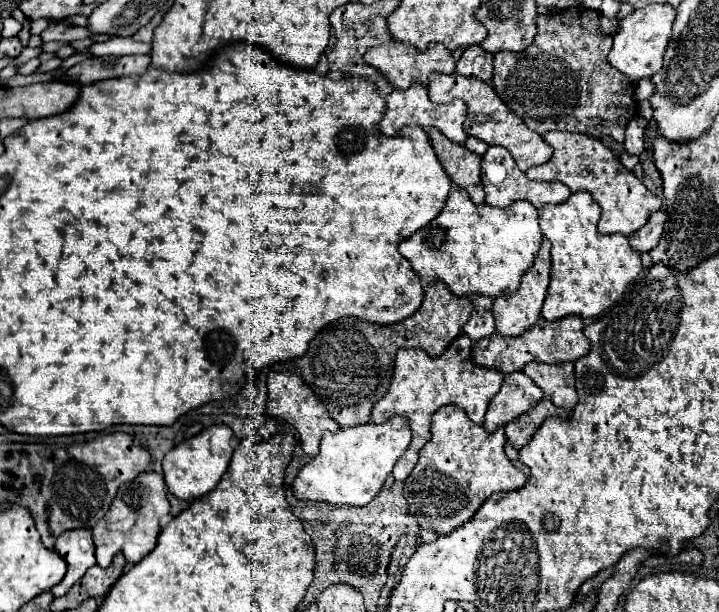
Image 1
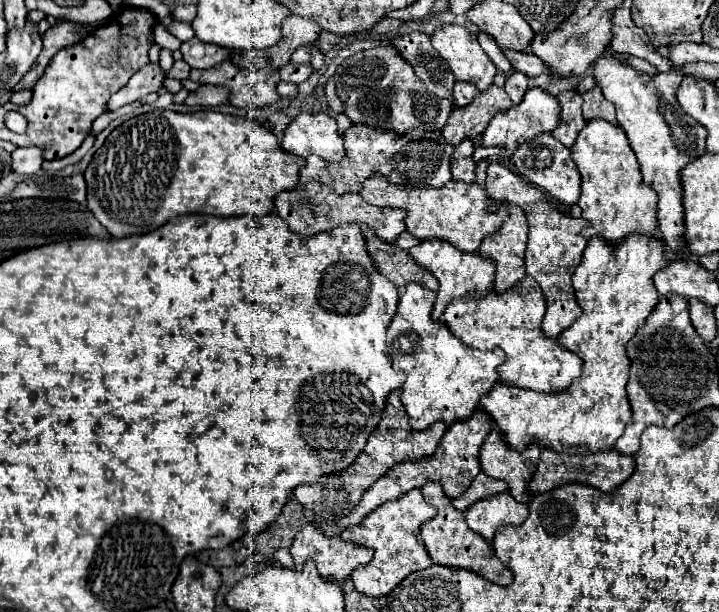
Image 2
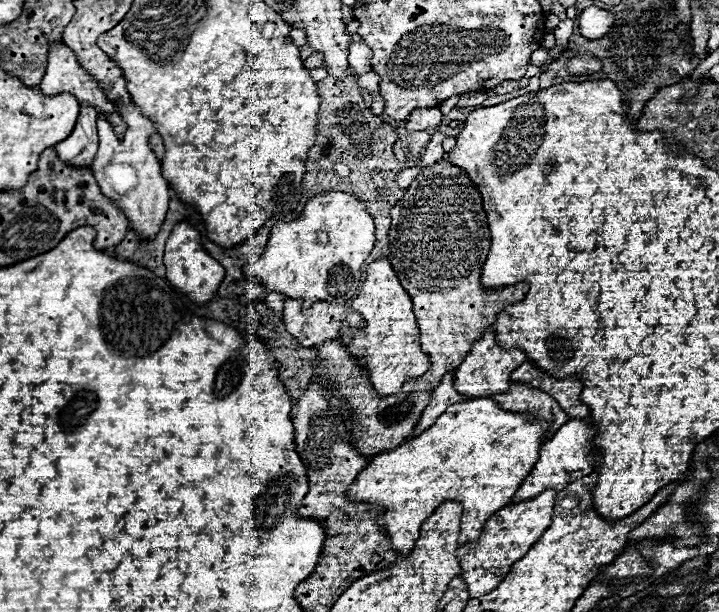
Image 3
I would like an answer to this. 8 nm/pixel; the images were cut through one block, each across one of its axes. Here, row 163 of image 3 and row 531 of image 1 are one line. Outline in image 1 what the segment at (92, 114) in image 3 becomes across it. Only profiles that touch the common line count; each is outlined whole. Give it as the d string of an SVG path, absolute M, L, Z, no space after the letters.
M78 528L78 530L66 530L56 538L54 550L68 562L68 572L62 578L60 584L56 584L50 592L54 596L62 596L68 592L72 584L76 584L84 572L96 564L94 558L94 542L92 542L92 530L90 528Z

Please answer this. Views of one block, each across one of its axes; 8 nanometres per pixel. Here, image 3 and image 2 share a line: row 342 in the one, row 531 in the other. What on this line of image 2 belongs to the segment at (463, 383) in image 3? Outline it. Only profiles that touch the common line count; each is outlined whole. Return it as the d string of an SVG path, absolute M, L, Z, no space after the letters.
M508 492L484 498L464 512L470 530L492 542L494 534L504 526L520 526L528 518L528 506L516 502Z

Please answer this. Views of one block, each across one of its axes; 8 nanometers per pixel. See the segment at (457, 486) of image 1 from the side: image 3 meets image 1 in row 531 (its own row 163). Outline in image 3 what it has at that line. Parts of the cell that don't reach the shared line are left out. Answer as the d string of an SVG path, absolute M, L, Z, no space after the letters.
M438 160L422 168L420 174L414 178L414 182L408 186L404 198L396 202L390 216L392 216L392 228L390 228L392 268L414 302L414 312L420 328L420 346L432 358L430 370L424 372L424 376L404 382L402 390L404 392L434 390L446 372L452 372L454 368L460 366L464 356L470 352L472 342L480 340L480 334L496 322L498 312L522 300L522 296L528 292L528 282L518 282L502 288L484 288L480 284L482 266L490 250L490 230L486 228L488 220L486 220L482 196L476 184L468 178L468 174L462 168L456 168L448 160Z

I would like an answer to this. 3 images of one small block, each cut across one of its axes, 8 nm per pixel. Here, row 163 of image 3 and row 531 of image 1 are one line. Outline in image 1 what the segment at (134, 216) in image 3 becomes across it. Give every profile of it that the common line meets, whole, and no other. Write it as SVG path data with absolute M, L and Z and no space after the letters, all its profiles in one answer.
M142 472L134 480L124 482L112 500L106 516L92 528L96 544L96 560L100 566L108 566L116 552L122 552L128 562L140 562L154 546L160 532L160 518L170 514L168 488L162 474Z

